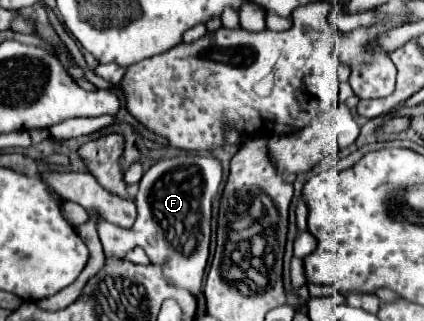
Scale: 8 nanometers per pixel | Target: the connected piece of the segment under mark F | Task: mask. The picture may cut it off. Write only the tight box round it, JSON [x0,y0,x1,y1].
[98,155,222,295]

